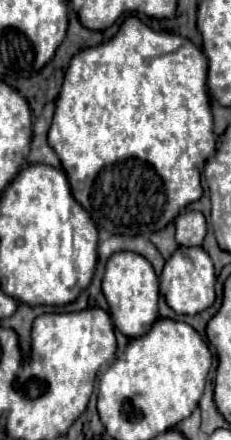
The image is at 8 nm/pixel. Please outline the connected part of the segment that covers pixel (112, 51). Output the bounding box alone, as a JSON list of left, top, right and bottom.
[49,17,215,235]

